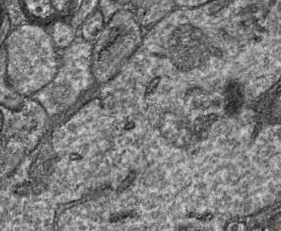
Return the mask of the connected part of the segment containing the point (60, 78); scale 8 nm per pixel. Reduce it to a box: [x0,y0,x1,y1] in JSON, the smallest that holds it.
[30,35,96,117]

